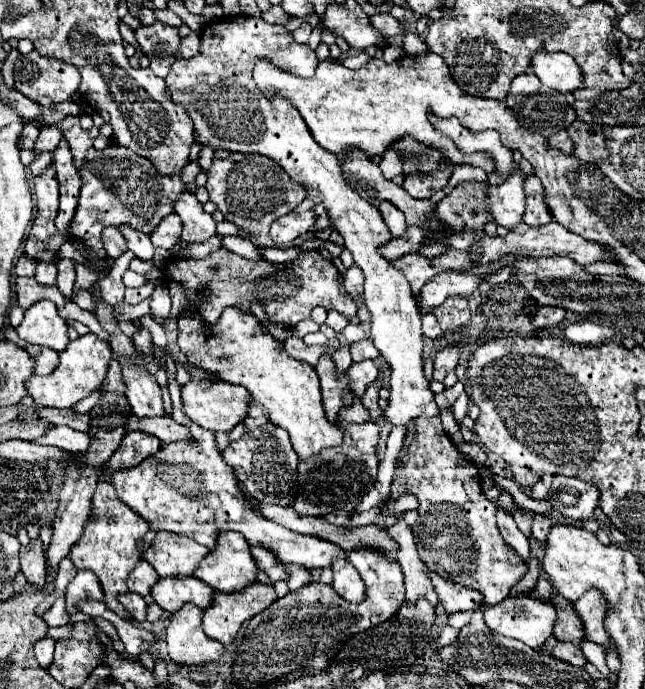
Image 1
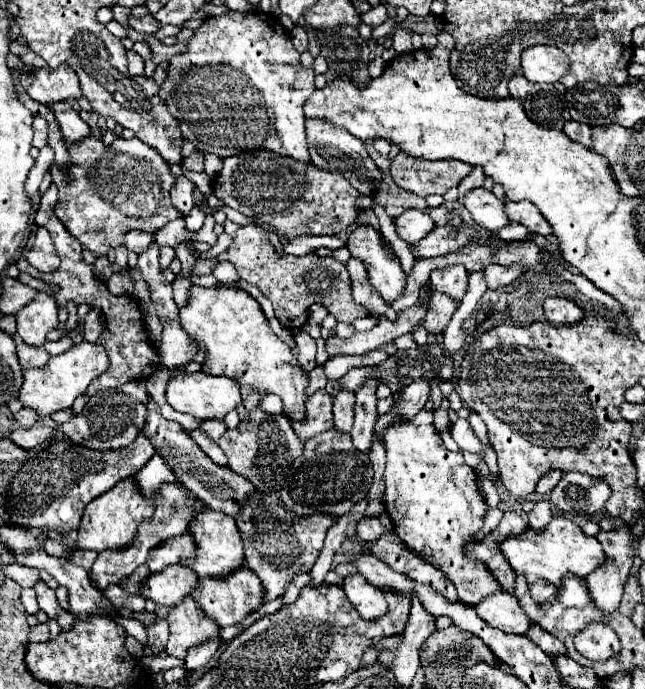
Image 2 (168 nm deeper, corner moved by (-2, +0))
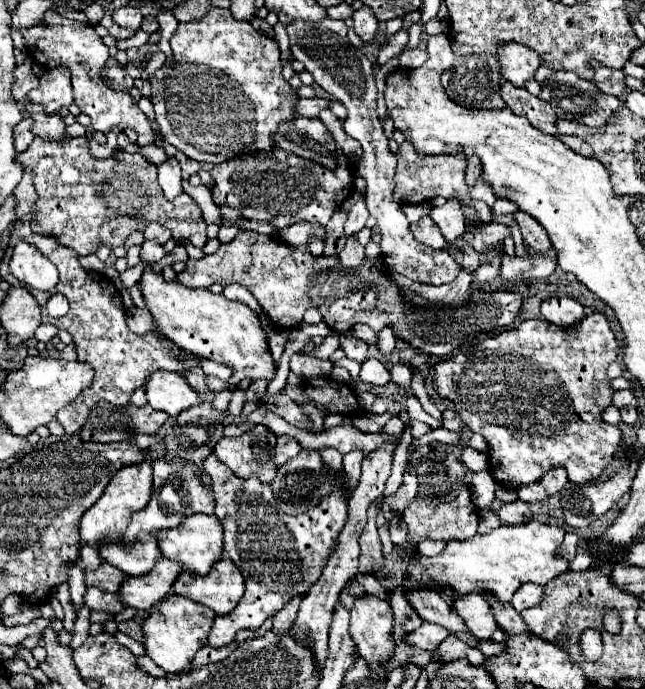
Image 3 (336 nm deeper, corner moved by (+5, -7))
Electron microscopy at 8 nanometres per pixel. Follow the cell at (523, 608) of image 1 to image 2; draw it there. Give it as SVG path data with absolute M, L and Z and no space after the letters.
M500 591L498 595L486 597L474 609L488 625L492 625L504 633L524 635L534 625L534 621L522 609L520 601L508 591Z

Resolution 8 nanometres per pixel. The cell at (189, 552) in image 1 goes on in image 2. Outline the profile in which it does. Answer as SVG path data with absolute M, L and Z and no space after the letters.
M184 533L174 539L166 539L166 543L160 543L158 547L154 547L154 551L150 551L146 563L152 573L158 573L170 565L178 565L184 559L194 557L196 551L198 551L198 545L196 545L194 537L190 533Z

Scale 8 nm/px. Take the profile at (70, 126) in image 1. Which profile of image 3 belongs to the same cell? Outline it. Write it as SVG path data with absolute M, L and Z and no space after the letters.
M27 104L25 106L27 112L31 112L31 118L33 118L33 126L31 126L31 132L43 140L61 140L63 134L65 134L65 122L61 116L53 114L53 116L47 116L41 106L35 106L35 104Z

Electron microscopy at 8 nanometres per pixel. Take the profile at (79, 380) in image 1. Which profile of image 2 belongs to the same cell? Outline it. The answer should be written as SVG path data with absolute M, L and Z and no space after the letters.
M82 341L74 345L70 351L50 357L50 363L44 369L26 369L18 399L22 401L24 407L38 411L42 417L52 415L60 409L70 409L74 399L82 395L88 389L88 385L96 377L100 377L106 369L108 369L108 355L104 347L100 343Z

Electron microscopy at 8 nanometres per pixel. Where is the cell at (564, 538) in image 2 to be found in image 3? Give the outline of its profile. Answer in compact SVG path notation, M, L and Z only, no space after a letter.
M525 522L517 526L499 526L489 534L475 534L469 540L447 540L445 550L433 558L419 552L411 552L419 562L407 562L405 578L411 582L423 582L435 586L437 590L451 588L457 594L469 592L491 592L501 602L511 602L515 590L525 582L535 582L545 586L549 580L569 570L569 562L557 556L559 544L563 542L563 528Z

